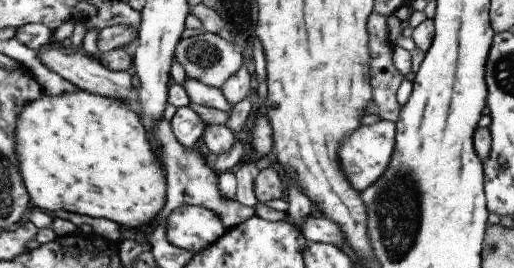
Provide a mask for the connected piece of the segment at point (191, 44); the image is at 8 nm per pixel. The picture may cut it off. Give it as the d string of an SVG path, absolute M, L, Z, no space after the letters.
M209 32L189 39L181 38L175 48L174 56L174 62L184 66L184 71L189 79L220 89L236 71L239 71L243 64L243 58L236 46L234 47L231 43L220 38L218 34L210 34Z

